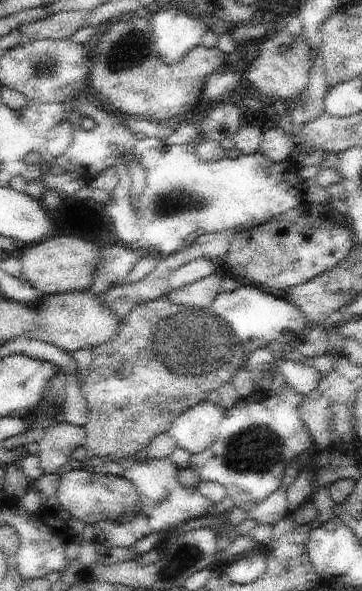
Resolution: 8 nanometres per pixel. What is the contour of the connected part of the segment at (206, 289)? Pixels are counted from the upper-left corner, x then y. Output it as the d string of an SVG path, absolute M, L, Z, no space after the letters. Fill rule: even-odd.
M212 273L183 288L171 289L166 297L174 303L211 309L213 301L221 292L221 280L218 273Z

